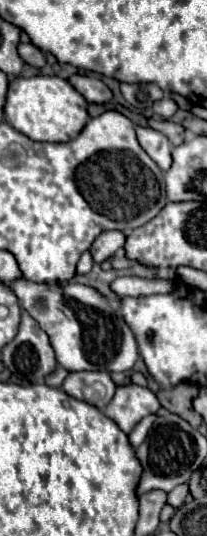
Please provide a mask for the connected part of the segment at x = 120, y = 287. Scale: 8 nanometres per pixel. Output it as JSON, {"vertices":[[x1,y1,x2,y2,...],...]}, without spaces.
{"vertices":[[117,277,111,283,111,291,117,295,129,295,129,297,143,297,143,295,153,295,153,293,167,293,173,291,171,281,161,281,161,279,141,279,141,277]]}

